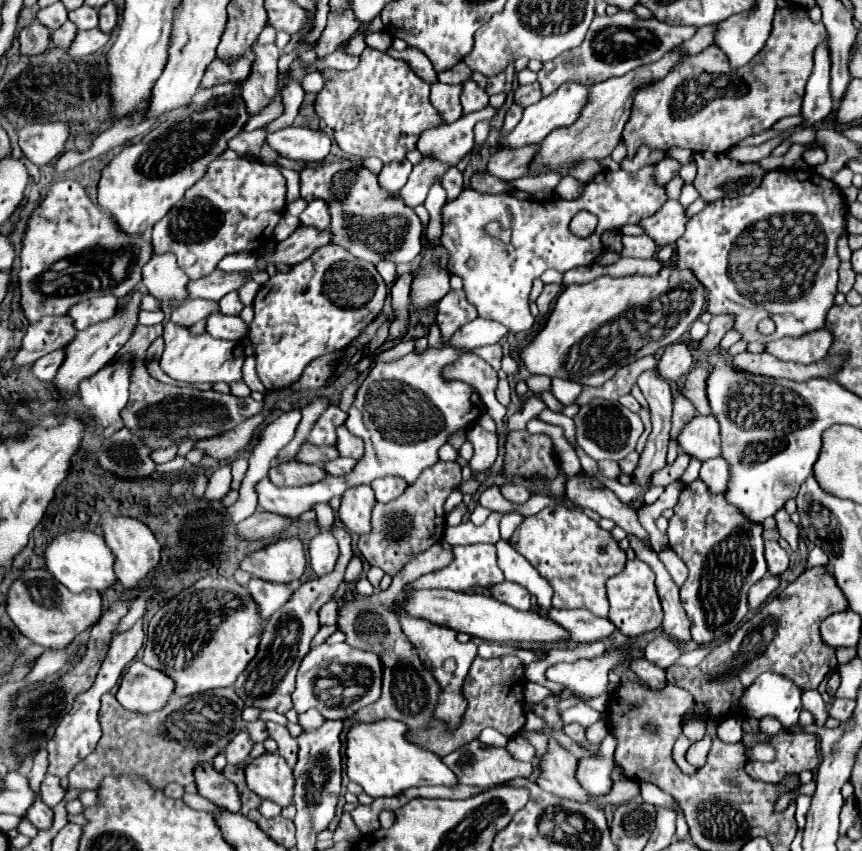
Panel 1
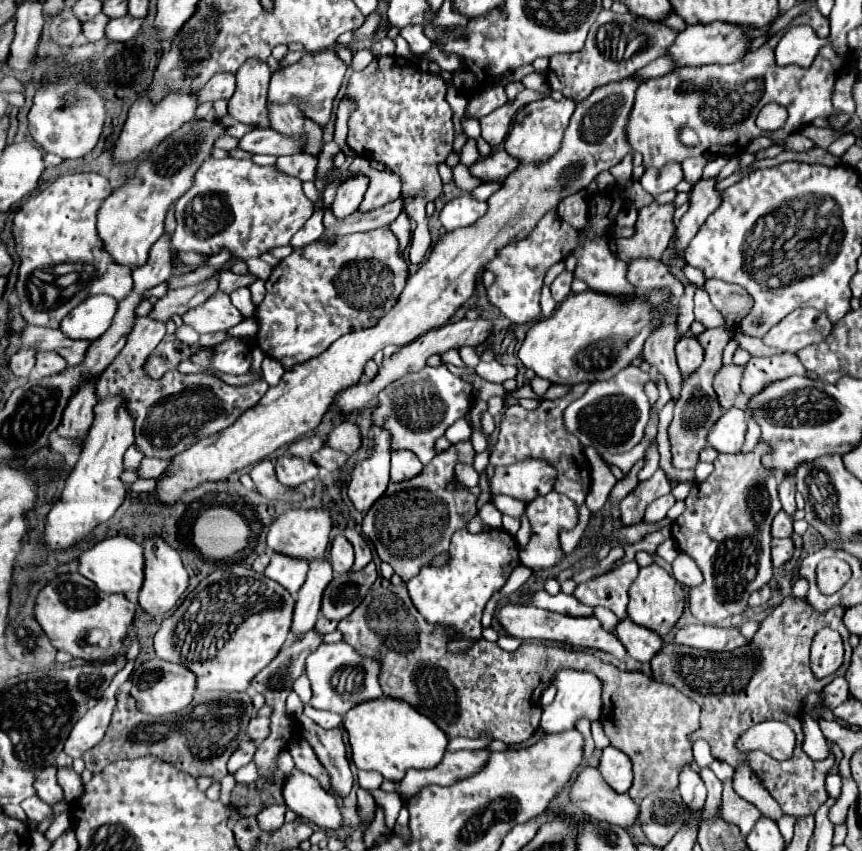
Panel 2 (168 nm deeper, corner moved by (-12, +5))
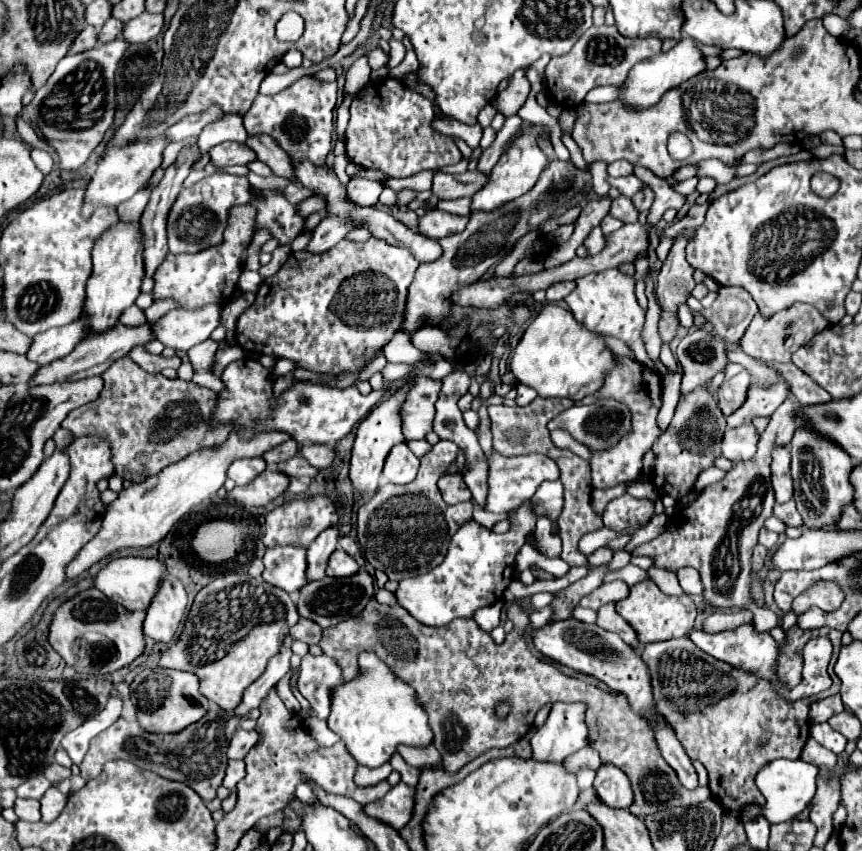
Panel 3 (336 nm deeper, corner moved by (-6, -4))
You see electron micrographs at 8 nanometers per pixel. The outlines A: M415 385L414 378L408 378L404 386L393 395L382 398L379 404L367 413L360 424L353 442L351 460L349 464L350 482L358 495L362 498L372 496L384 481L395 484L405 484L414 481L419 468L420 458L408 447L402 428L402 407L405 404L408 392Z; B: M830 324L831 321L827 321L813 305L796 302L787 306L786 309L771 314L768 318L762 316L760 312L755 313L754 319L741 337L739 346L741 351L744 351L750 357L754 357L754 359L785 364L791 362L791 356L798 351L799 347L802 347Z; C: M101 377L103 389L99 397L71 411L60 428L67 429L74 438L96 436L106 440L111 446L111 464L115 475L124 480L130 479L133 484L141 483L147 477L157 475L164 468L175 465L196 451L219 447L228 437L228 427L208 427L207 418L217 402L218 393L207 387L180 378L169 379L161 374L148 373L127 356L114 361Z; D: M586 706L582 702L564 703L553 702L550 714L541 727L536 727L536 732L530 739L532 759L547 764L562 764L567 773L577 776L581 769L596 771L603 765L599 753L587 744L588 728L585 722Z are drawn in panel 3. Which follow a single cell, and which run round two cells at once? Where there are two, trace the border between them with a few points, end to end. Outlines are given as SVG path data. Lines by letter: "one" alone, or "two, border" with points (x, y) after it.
A: two, border (404, 442), (400, 441), (387, 453), (382, 468), (382, 479)
B: one
C: one
D: two, border (587, 746), (570, 753), (560, 763)

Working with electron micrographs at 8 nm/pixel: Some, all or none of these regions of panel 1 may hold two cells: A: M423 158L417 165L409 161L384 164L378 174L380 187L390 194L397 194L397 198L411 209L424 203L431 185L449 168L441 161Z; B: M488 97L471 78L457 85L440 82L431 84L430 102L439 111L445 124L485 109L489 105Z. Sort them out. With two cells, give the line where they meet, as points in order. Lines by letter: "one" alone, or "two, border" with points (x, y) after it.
A: two, border (413, 165), (407, 180), (397, 193)
B: two, border (463, 84), (459, 96), (461, 115)

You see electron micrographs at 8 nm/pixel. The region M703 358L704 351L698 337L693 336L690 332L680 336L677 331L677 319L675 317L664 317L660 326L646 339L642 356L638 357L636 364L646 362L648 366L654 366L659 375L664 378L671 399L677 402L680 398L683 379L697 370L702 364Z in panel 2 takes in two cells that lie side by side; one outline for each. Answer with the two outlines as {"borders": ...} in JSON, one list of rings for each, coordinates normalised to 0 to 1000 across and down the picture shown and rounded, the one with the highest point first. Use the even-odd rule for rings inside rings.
{"borders":[[[[770,373],[766,383],[749,398],[745,418],[738,423],[738,428],[749,425],[752,430],[759,430],[763,435],[765,441],[770,444],[782,472],[789,468],[790,451],[794,445],[783,417],[783,408],[788,396],[785,375]]],[[[798,390],[788,396],[783,408],[783,417],[789,438],[795,444],[814,428],[817,412],[810,396]]]]}

